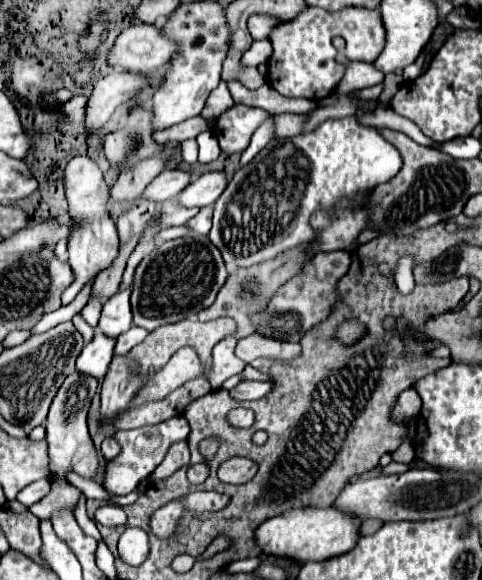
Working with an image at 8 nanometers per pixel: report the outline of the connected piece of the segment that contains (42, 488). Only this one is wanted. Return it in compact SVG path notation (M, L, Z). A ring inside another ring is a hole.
M42 479L42 481L34 481L30 485L26 485L20 493L18 493L18 501L24 503L26 507L34 505L36 501L40 501L44 495L48 495L50 491L50 479Z

